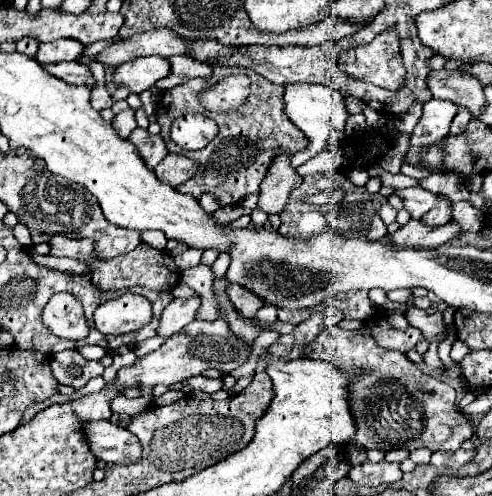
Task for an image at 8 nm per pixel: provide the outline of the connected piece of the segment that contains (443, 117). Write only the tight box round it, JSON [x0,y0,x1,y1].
[411,98,457,146]

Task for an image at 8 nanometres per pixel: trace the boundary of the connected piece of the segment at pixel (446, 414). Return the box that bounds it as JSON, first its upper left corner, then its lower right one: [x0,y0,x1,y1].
[303,326,473,452]

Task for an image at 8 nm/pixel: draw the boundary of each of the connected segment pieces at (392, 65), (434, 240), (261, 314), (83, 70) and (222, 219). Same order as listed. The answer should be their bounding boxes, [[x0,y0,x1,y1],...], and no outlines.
[[339,30,403,90],[387,220,461,248],[256,305,278,324],[43,60,95,86],[213,205,251,224]]

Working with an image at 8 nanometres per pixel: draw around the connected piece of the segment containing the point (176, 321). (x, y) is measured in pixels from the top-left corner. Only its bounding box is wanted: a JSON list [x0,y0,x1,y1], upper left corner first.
[157,298,201,338]

